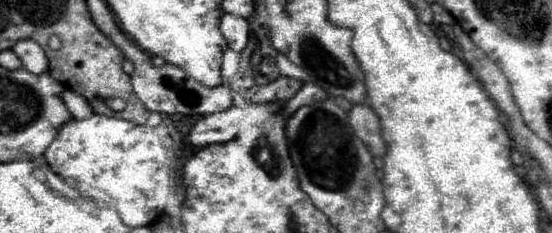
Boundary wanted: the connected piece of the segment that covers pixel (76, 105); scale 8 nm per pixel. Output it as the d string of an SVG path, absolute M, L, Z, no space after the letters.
M65 87L61 98L64 101L64 105L66 105L66 109L70 111L70 115L72 115L74 119L86 119L86 117L92 115L92 109L90 109L88 101L86 101L82 95L70 91L68 87Z

